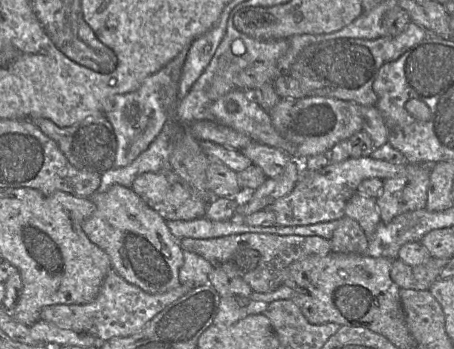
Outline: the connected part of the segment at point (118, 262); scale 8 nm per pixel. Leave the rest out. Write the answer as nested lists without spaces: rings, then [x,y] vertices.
[[[114,184],[105,192],[96,191],[90,199],[96,209],[83,222],[82,229],[87,237],[110,257],[112,268],[122,278],[149,294],[165,293],[181,284],[179,270],[184,263],[184,256],[179,241],[171,234],[166,220],[149,207],[132,188]]]

